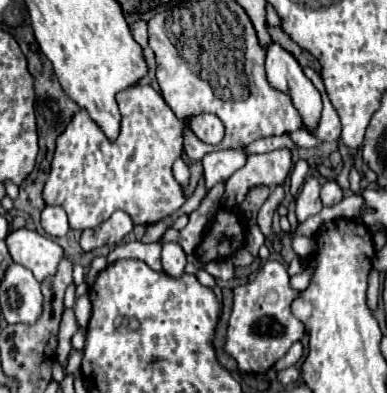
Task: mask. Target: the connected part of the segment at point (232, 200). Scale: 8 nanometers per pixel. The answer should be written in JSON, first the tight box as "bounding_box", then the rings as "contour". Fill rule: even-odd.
{"bounding_box":[221,148,293,210],"contour":[[[287,148],[251,154],[243,168],[239,168],[225,184],[225,196],[221,206],[227,210],[237,210],[237,206],[247,198],[247,194],[257,186],[283,186],[289,176],[293,162]]]}

